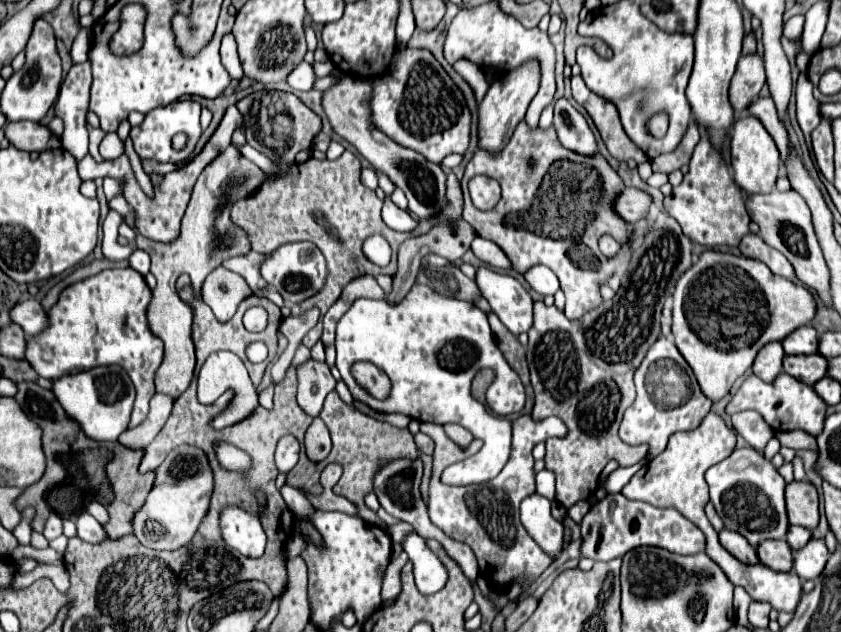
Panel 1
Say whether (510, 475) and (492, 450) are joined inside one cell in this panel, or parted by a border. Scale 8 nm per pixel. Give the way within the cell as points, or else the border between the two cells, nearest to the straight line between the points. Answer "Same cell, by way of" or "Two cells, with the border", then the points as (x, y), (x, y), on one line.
Two cells, with the border (450, 485), (485, 483), (499, 475), (499, 472), (505, 467), (510, 458), (513, 440), (513, 419)

